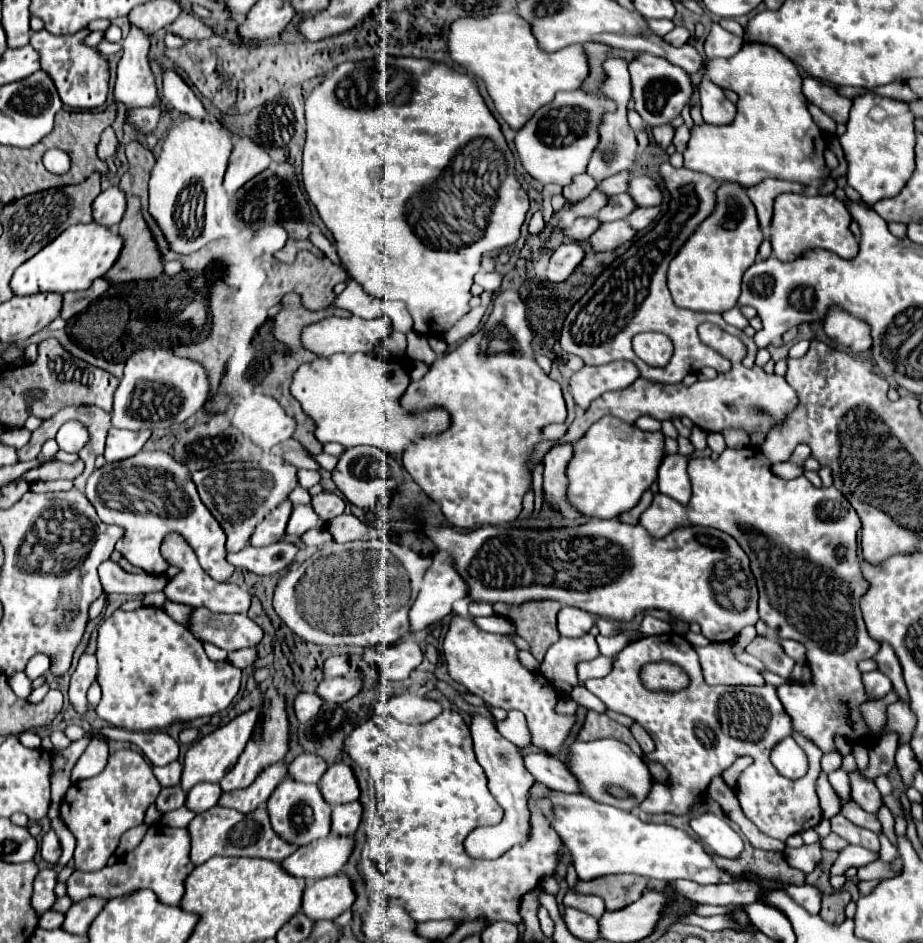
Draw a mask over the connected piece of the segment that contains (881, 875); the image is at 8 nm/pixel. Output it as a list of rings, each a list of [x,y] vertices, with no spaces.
[[[877,859],[865,867],[859,867],[857,879],[867,881],[867,879],[890,879],[901,873],[901,861],[897,859],[895,863],[887,864]]]

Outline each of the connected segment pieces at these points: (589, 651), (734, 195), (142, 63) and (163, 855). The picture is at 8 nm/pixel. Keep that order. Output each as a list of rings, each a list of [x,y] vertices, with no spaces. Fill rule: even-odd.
[[[583,635],[577,639],[561,637],[555,645],[549,647],[539,673],[549,681],[561,679],[565,683],[573,683],[571,673],[575,671],[575,665],[595,657],[599,657],[599,649],[593,635]]]
[[[719,181],[717,205],[695,233],[685,241],[675,259],[669,263],[667,285],[677,307],[691,311],[725,313],[737,305],[741,293],[741,277],[755,259],[765,233],[757,225],[757,211],[747,197],[747,187]]]
[[[131,27],[129,37],[123,41],[123,51],[125,53],[123,53],[121,61],[119,61],[117,81],[115,81],[115,87],[113,87],[115,103],[123,103],[127,107],[159,107],[161,113],[169,113],[171,105],[157,91],[155,75],[153,75],[153,71],[149,67],[149,61],[147,61],[147,53],[149,53],[149,39],[147,39],[147,35],[141,29]]]
[[[151,825],[143,837],[143,841],[127,855],[123,855],[117,863],[105,865],[99,871],[83,873],[73,871],[67,879],[67,897],[73,903],[79,903],[89,897],[113,899],[125,893],[133,893],[137,889],[151,889],[157,899],[165,905],[177,905],[183,895],[183,879],[193,871],[193,863],[189,859],[189,833],[187,829],[173,829],[167,825]]]

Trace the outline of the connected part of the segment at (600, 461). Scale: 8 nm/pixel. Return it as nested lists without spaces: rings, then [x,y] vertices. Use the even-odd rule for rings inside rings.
[[[603,417],[577,441],[573,443],[573,459],[567,465],[567,501],[585,517],[599,517],[599,519],[615,519],[621,513],[633,509],[641,499],[643,491],[653,485],[657,479],[657,469],[661,465],[665,453],[663,433],[645,433],[635,425],[629,425],[615,417]]]

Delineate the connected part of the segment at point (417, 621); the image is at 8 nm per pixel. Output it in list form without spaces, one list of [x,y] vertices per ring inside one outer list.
[[[439,551],[423,577],[417,601],[409,611],[409,631],[423,631],[453,611],[453,603],[467,597],[467,585],[447,553]]]

